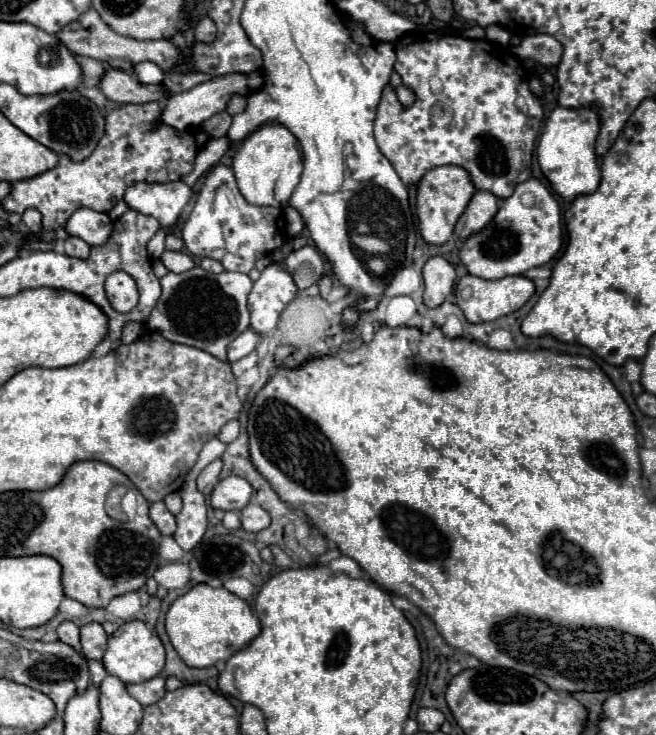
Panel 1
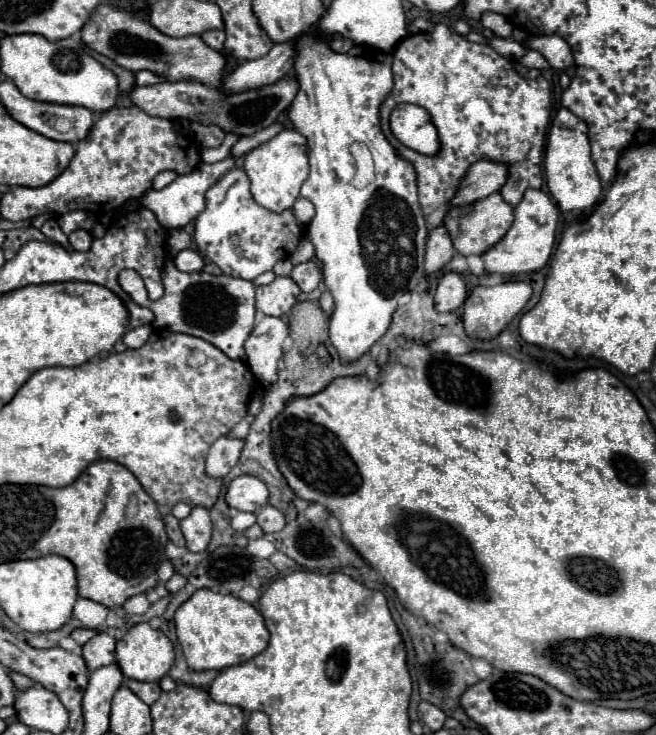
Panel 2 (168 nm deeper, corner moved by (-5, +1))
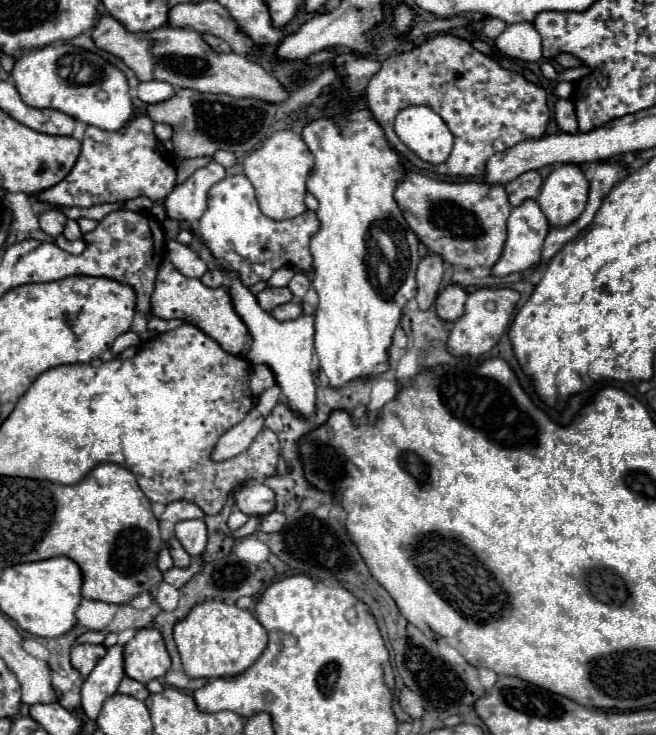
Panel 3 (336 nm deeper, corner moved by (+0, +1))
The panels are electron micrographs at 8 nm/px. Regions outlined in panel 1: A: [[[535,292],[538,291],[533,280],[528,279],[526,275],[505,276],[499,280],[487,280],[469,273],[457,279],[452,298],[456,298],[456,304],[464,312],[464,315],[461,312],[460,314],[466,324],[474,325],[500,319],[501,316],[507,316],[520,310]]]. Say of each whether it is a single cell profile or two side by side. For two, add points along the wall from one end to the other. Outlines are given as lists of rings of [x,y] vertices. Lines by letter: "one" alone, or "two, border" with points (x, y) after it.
A: one

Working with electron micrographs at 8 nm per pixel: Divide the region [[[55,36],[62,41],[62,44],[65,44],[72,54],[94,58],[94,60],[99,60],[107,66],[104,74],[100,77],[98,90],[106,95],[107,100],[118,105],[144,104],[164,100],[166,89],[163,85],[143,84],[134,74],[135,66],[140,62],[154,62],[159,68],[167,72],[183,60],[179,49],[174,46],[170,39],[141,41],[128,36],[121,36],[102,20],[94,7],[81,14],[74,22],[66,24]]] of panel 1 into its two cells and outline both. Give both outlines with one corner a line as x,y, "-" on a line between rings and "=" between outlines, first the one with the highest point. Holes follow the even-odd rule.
94,7
81,14
74,22
66,24
55,36
62,41
62,44
65,44
72,54
94,58
107,67
125,70
128,73
134,72
135,66
144,61
154,62
159,68
167,72
183,60
179,49
174,46
170,39
141,41
128,36
121,36
102,20
=
106,67
100,77
98,90
106,95
107,100
118,105
162,102
166,91
163,85
143,84
134,72
111,67

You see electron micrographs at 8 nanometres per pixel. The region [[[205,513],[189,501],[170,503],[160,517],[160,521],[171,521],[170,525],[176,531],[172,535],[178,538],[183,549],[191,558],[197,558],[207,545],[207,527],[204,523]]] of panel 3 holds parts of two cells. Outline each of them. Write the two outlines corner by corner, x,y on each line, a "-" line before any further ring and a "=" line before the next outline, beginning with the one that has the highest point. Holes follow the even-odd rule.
175,501
166,507
166,510
160,517
160,521
164,522
166,519
166,521
171,521
170,525
173,526
178,521
199,519
204,516
205,513
196,504
189,503
189,501
=
204,518
178,521
173,525
172,535
178,538
183,549
191,558
197,558
203,553
207,545
207,527

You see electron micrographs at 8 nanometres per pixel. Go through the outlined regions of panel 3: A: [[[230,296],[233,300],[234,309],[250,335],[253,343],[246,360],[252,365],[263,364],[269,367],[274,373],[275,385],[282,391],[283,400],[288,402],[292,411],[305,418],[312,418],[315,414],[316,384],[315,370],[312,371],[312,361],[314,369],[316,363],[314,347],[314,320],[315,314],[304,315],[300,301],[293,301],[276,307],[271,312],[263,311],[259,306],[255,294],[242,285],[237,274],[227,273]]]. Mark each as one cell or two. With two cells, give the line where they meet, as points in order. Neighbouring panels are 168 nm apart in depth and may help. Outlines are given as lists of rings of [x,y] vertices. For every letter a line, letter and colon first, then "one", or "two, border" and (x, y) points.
A: two, border (271, 312), (277, 320), (281, 321), (291, 320), (302, 314)

